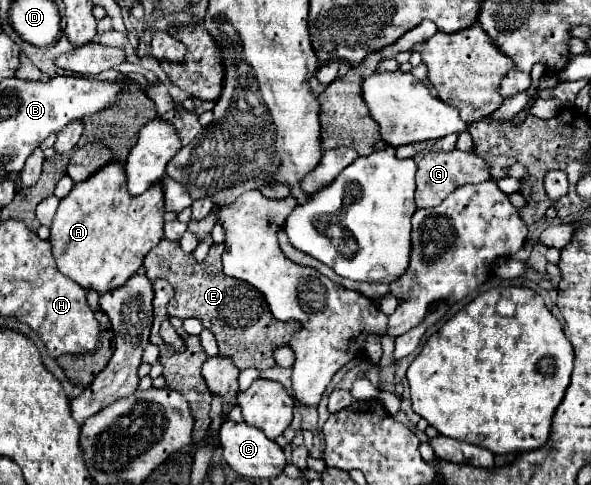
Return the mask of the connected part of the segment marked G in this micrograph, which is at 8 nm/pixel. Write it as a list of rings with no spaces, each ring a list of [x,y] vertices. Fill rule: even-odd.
[[[428,151],[428,153],[418,153],[414,157],[416,165],[418,165],[418,173],[416,173],[416,207],[418,209],[430,209],[430,207],[438,207],[444,197],[448,197],[454,189],[458,189],[460,185],[466,183],[482,183],[490,179],[490,167],[488,163],[474,155],[474,153],[464,153],[464,151]]]

